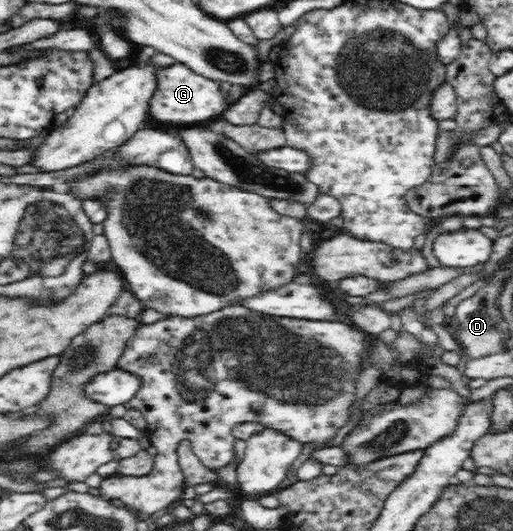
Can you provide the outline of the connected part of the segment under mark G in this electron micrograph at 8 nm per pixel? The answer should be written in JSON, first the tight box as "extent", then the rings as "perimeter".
{"extent":[151,63,229,123],"perimeter":[[[183,63],[167,67],[161,71],[159,93],[155,93],[155,97],[151,99],[151,115],[159,121],[169,121],[169,123],[201,123],[215,119],[229,107],[219,84],[193,73]]]}

